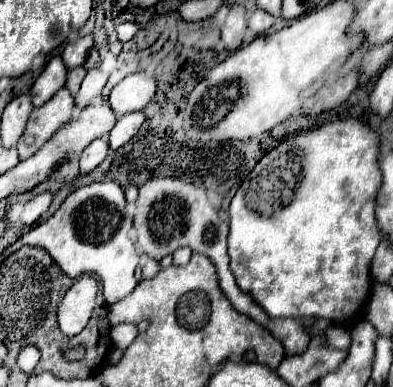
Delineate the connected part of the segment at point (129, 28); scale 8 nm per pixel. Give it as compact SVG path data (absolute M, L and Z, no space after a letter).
M122 23L122 25L118 25L118 27L116 27L118 39L120 39L122 43L130 41L130 39L136 35L136 31L138 31L138 25L136 25L136 23Z

